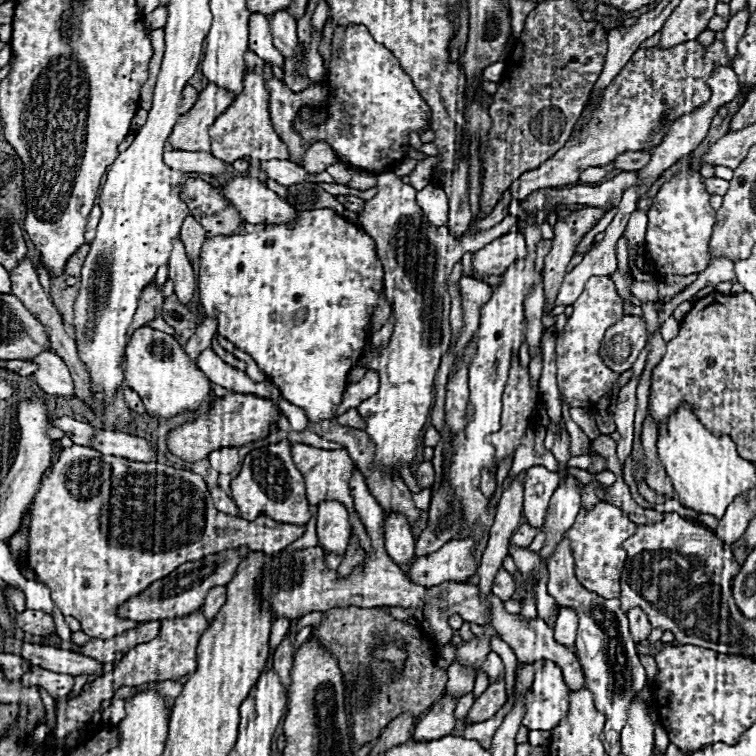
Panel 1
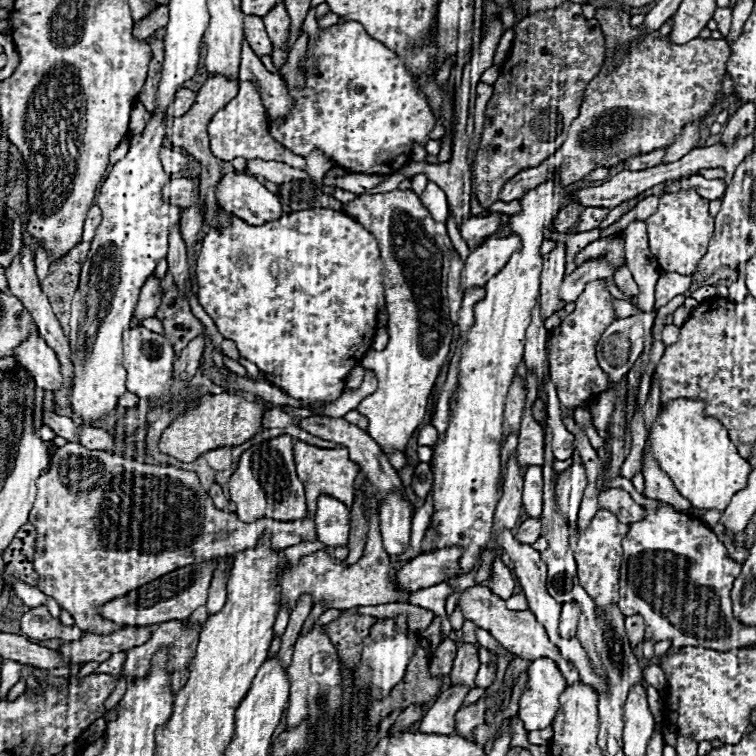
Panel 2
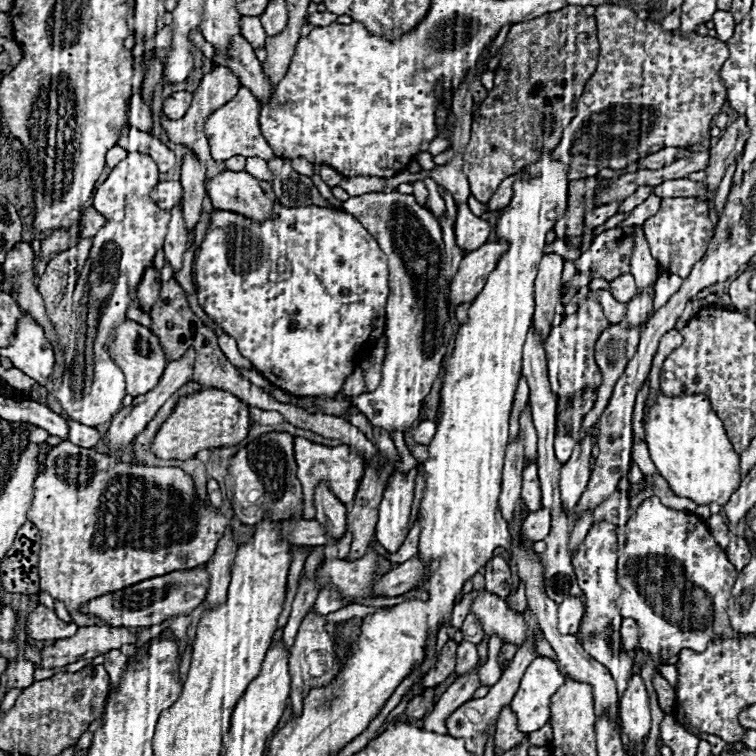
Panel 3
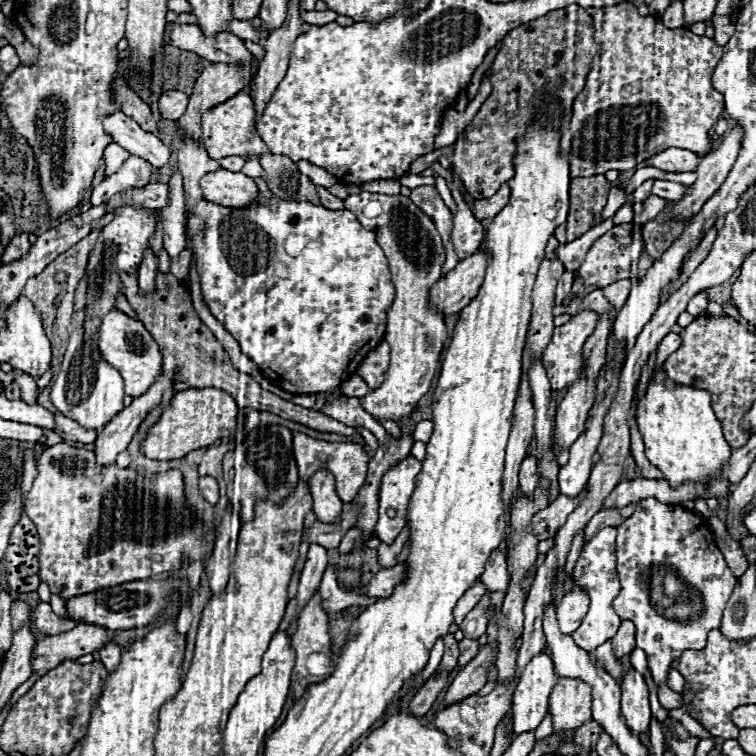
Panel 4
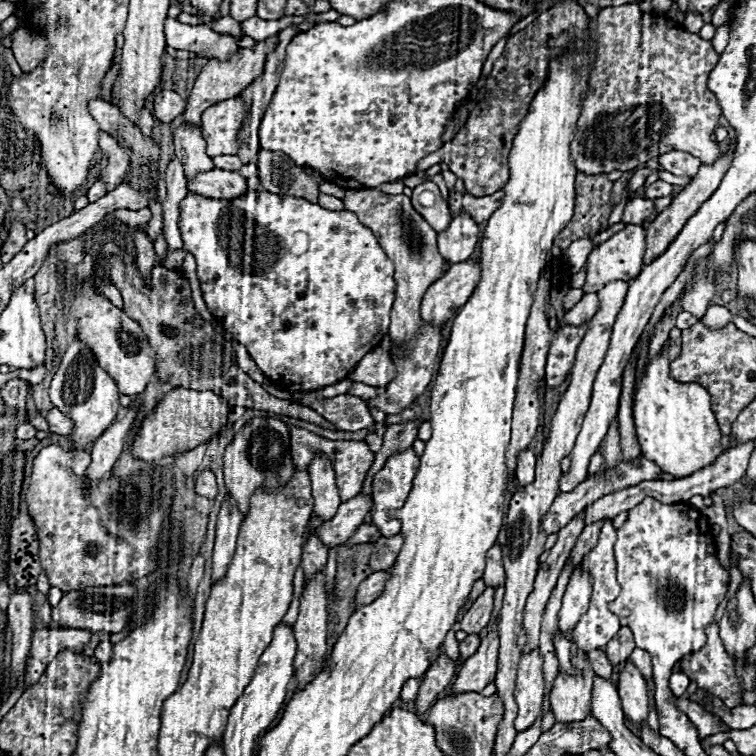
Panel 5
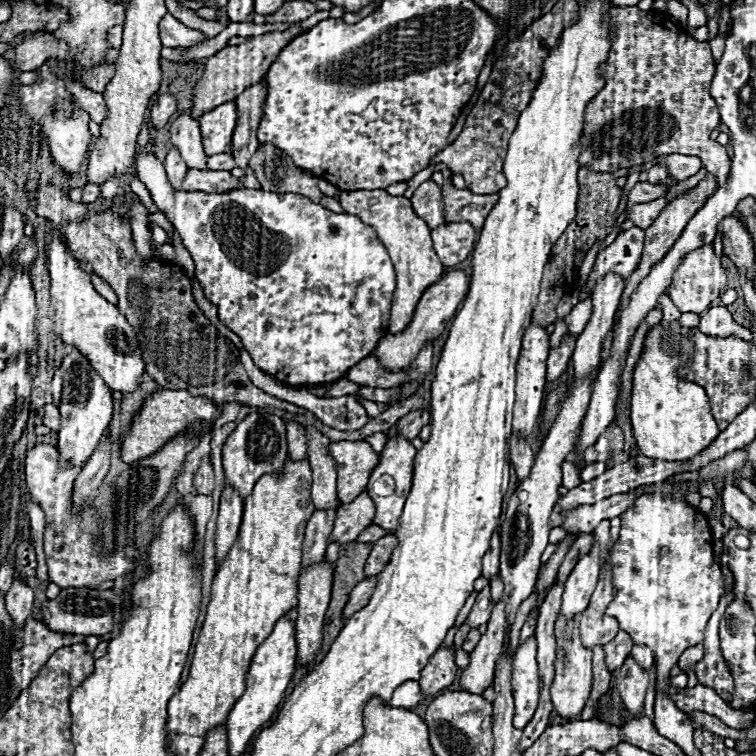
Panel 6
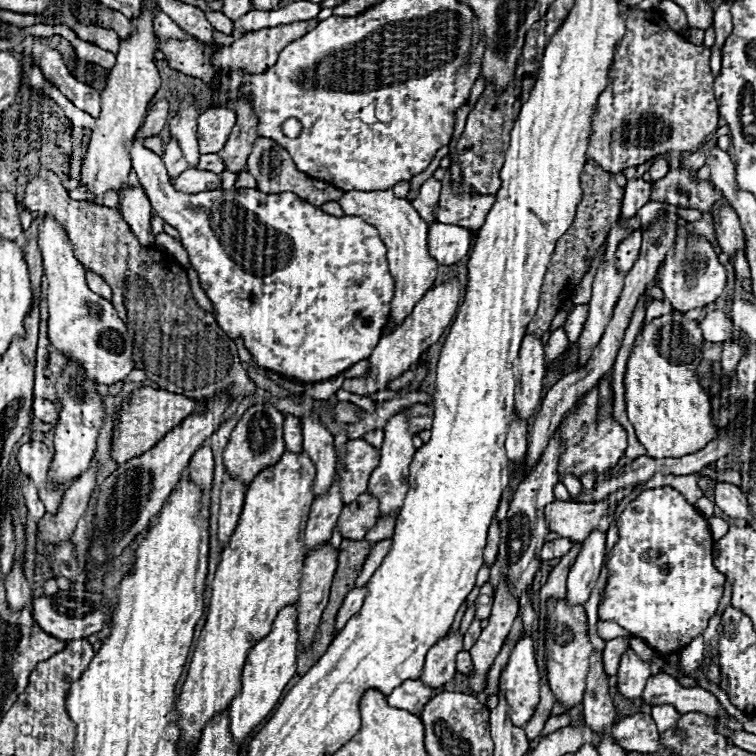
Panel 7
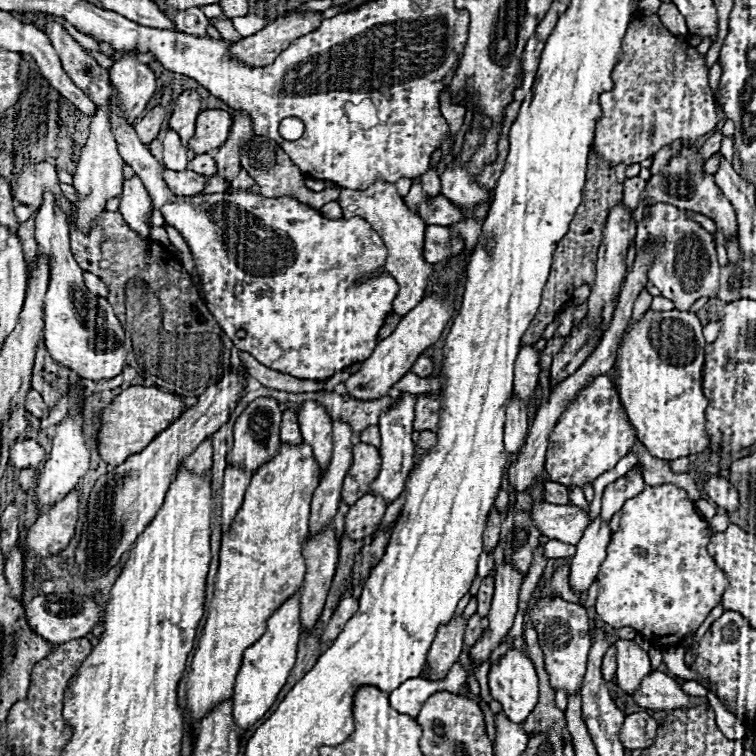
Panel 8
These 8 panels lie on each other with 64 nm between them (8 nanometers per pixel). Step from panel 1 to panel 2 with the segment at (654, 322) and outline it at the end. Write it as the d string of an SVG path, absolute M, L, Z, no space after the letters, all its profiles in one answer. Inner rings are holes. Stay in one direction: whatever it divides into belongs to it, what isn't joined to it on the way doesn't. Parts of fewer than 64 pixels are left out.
M632 222L624 230L624 242L626 242L626 262L630 272L634 274L634 280L640 288L640 294L636 300L640 302L640 308L646 312L652 312L654 308L654 286L660 276L656 258L648 250L648 236L646 236L646 224L644 222Z

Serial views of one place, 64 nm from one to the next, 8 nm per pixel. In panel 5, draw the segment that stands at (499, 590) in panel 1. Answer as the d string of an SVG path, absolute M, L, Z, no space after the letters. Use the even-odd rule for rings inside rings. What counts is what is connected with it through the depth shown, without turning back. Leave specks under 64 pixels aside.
M496 542L488 554L486 554L486 570L482 580L486 582L486 586L500 586L504 584L504 568L502 568L502 552L500 552L500 544Z

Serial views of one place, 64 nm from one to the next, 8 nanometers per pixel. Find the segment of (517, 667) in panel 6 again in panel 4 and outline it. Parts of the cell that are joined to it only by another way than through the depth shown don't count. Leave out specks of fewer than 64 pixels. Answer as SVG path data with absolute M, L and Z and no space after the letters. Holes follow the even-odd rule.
M540 652L526 664L512 700L516 734L530 732L542 722L548 712L548 698L556 686L556 680L558 676L548 654Z

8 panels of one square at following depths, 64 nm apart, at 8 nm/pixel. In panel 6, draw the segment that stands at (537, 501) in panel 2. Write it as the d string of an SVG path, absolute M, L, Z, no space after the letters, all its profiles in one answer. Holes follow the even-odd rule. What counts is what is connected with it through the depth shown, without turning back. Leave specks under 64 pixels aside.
M512 434L508 438L508 448L510 448L510 462L512 462L518 478L520 480L528 478L530 468L534 464L534 452L530 448L530 442L520 438L518 434Z

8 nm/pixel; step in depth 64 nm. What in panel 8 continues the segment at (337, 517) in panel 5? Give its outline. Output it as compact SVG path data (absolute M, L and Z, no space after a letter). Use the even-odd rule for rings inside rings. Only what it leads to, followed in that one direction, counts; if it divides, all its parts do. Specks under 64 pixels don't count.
M366 494L360 498L350 506L350 512L346 514L346 534L352 536L352 540L372 536L384 518L386 506L386 500L376 494Z

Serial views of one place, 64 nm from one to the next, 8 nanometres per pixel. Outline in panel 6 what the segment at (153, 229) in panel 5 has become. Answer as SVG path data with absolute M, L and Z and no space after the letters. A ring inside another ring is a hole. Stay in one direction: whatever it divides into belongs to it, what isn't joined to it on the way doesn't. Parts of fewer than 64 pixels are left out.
M136 176L132 178L132 182L130 182L130 188L132 188L132 192L134 192L136 196L140 196L140 200L144 200L144 204L148 206L148 210L150 210L150 212L156 212L156 210L158 210L158 208L152 204L152 198L148 196L148 190L144 188L144 184L142 184L142 182L140 182Z

